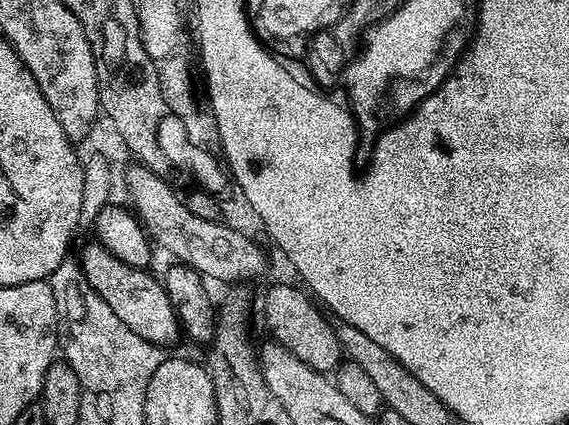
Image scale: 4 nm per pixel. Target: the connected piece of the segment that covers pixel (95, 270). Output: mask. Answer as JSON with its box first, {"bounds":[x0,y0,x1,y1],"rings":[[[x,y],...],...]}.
{"bounds":[79,240,179,344],"rings":[[[90,240],[82,248],[79,261],[87,284],[105,301],[107,308],[111,308],[111,312],[115,312],[115,316],[119,316],[119,320],[131,328],[131,332],[143,336],[143,340],[158,344],[173,342],[179,337],[171,300],[164,285],[158,279],[156,282],[148,269],[136,270],[131,268],[131,264],[123,264],[123,260],[111,256],[111,252],[107,252],[107,248],[103,248],[103,244],[96,240]]]}

